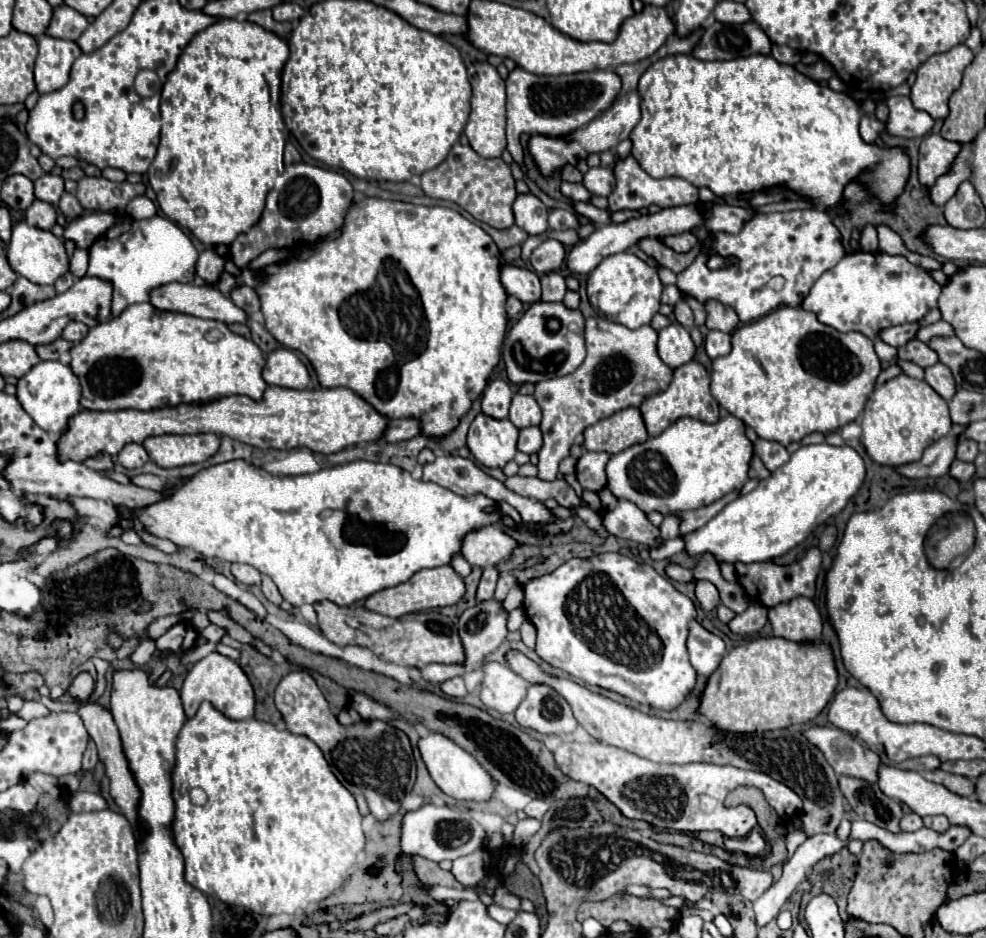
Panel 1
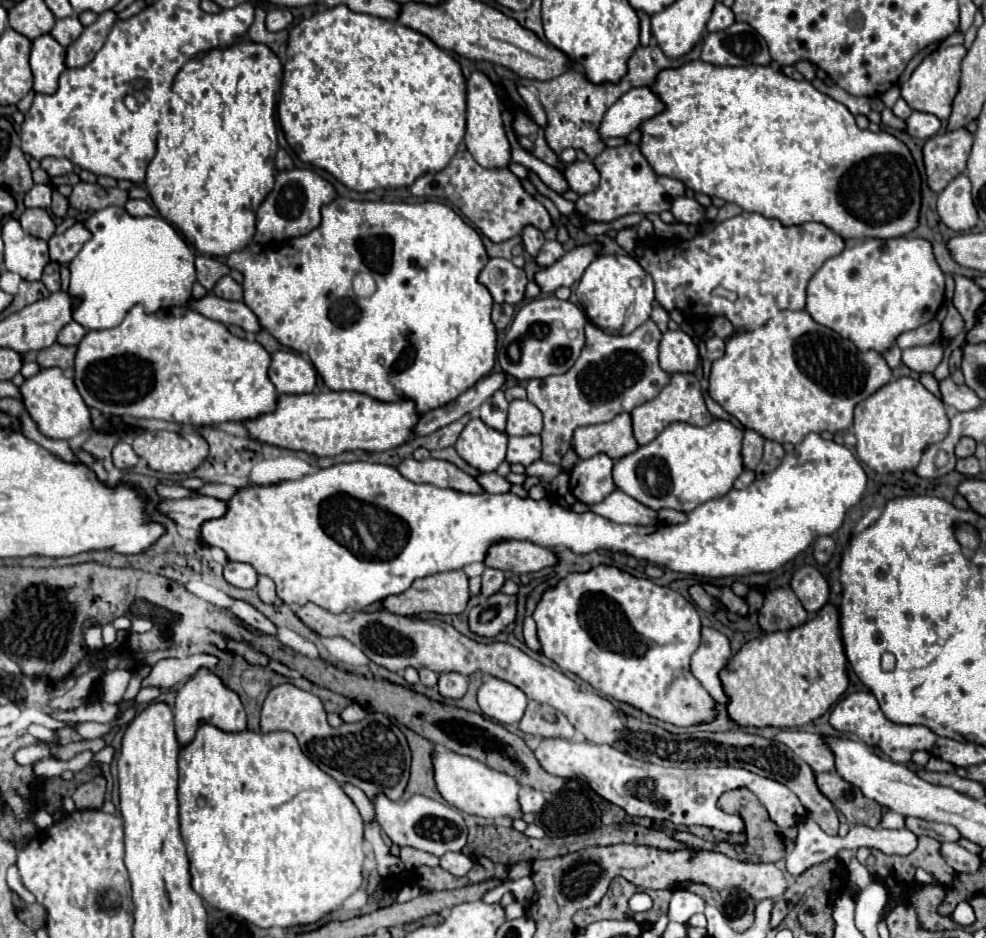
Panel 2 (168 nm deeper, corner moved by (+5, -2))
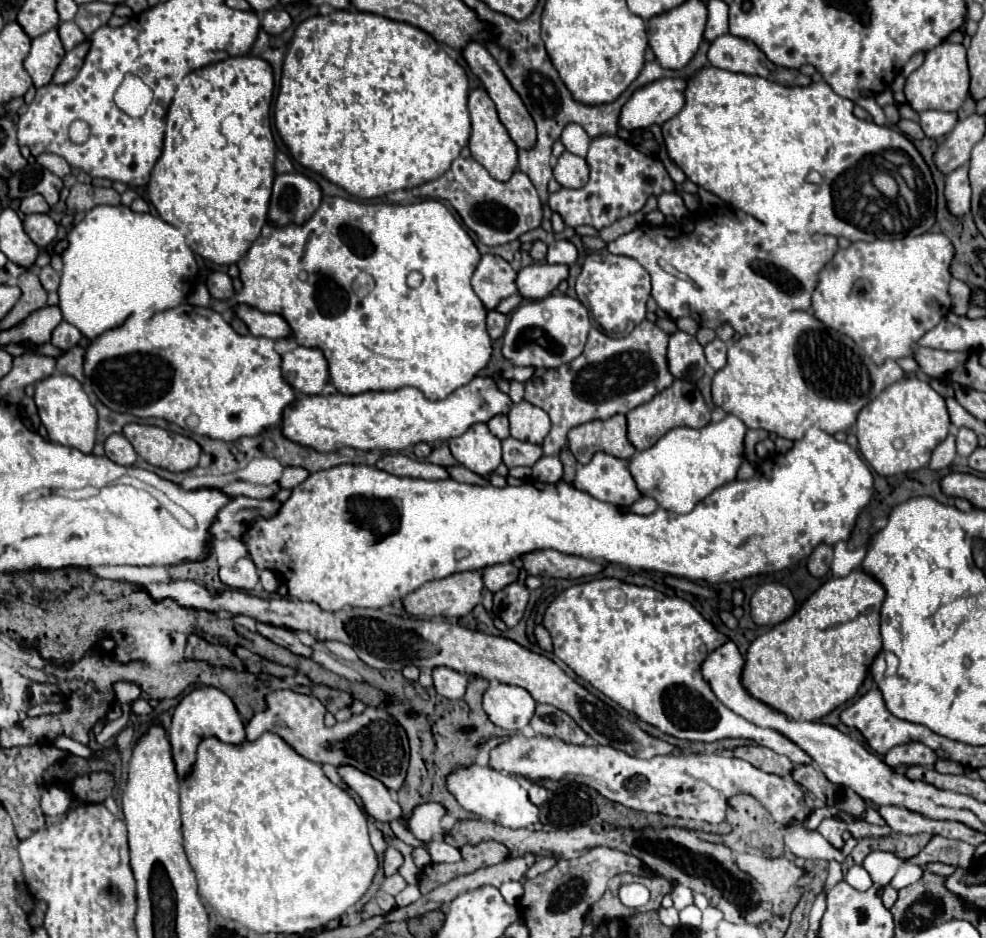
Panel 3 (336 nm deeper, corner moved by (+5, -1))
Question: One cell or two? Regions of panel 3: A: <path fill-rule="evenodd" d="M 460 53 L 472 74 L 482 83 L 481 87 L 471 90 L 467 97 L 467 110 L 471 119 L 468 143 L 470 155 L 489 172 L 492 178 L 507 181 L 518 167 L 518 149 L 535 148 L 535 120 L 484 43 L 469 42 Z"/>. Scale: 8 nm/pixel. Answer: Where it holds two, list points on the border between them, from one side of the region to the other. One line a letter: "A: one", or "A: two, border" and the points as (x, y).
A: two, border (483, 86), (487, 95), (494, 103), (498, 119), (518, 148)

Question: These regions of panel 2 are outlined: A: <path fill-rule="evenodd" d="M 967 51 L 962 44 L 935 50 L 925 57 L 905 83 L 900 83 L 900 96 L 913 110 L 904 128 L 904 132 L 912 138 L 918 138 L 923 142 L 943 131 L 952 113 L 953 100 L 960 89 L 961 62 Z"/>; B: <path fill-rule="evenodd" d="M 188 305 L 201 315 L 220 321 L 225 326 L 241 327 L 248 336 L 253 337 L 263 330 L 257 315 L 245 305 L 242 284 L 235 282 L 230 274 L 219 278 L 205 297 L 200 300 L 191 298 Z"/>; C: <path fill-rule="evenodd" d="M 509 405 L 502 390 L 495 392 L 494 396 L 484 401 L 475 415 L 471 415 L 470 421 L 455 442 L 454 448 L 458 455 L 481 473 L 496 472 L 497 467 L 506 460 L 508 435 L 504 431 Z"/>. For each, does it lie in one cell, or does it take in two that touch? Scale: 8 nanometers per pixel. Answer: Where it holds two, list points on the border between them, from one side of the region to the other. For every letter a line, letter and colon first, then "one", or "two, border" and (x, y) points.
A: two, border (913, 110), (930, 112), (944, 123)
B: two, border (209, 293), (229, 300), (243, 302)
C: two, border (476, 414), (486, 424), (503, 432)

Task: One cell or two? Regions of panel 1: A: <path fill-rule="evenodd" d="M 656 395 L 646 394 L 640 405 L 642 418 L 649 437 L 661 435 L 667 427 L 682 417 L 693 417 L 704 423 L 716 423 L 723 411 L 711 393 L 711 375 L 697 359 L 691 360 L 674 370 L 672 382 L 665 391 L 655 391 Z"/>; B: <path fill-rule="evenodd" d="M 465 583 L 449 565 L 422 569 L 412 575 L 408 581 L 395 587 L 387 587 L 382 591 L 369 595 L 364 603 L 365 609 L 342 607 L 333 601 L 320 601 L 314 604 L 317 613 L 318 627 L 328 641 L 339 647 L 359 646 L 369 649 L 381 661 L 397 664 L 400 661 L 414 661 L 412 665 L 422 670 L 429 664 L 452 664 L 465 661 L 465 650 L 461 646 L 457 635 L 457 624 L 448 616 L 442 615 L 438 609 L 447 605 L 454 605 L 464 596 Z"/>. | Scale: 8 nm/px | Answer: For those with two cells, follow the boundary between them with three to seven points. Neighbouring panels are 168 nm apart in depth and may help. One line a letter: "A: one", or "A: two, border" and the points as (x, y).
A: one
B: two, border (365, 609), (367, 608), (392, 617), (401, 616), (408, 612), (437, 609)

